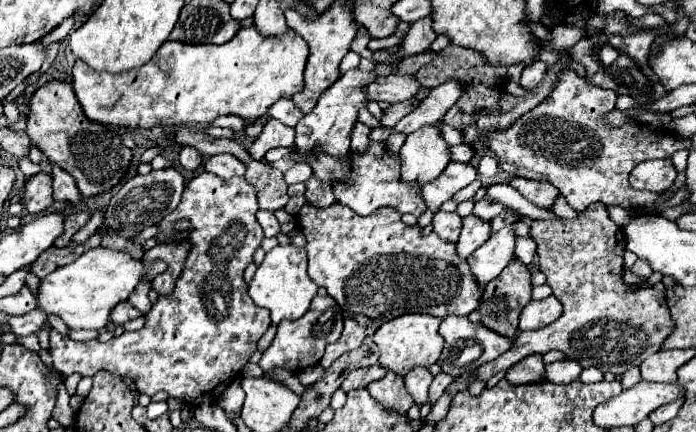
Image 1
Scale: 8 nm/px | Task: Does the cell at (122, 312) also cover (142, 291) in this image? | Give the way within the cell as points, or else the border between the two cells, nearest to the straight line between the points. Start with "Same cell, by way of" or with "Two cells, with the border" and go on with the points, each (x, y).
Two cells, with the border (128, 301), (136, 309), (138, 309), (138, 311), (142, 312), (142, 316)

